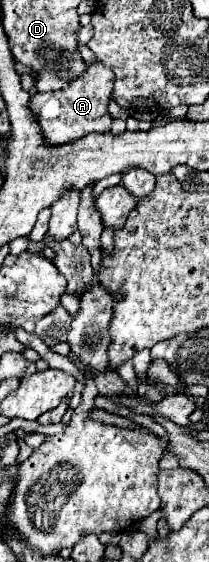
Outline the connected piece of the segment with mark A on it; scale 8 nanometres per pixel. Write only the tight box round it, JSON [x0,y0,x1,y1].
[28,62,114,146]

